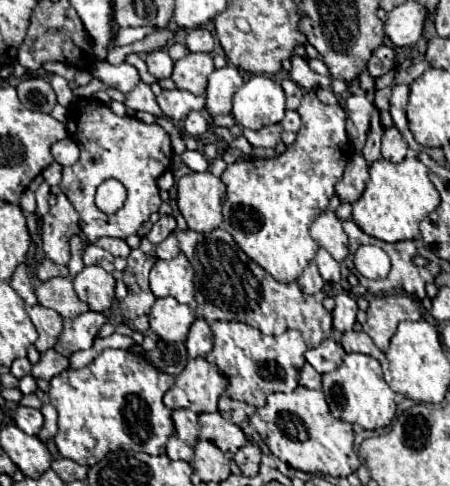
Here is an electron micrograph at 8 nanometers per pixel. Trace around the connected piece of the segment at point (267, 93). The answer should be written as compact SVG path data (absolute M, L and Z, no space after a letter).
M253 75L233 95L231 115L239 127L253 131L279 123L285 117L283 89L265 75Z

